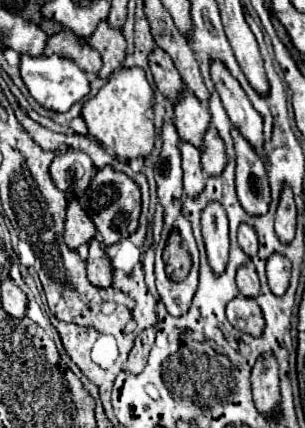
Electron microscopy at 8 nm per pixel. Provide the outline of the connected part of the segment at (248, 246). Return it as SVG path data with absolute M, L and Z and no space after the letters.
M241 225L237 239L239 239L241 249L243 249L249 257L255 257L255 255L257 255L259 241L257 241L257 235L255 235L255 231L251 229L251 225Z

